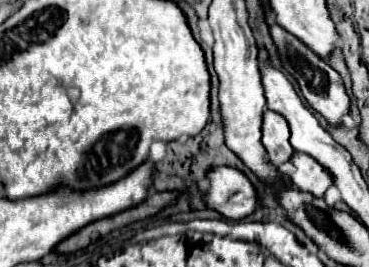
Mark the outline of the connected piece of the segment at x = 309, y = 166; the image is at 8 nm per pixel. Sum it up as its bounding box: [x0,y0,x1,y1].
[290,154,332,196]

